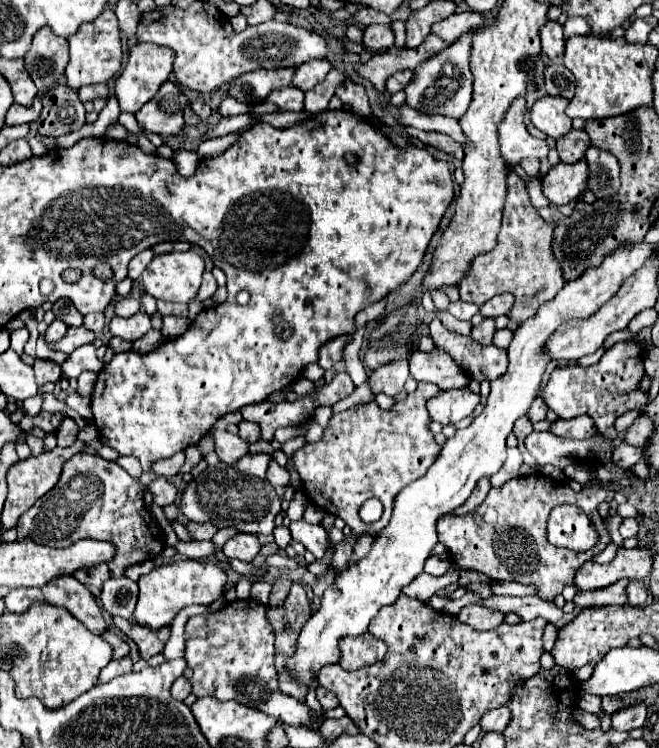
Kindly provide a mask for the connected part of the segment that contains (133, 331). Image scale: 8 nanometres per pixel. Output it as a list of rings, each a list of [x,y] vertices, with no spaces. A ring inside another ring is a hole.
[[[138,311],[134,317],[128,319],[120,319],[114,317],[110,321],[110,333],[116,337],[122,337],[126,341],[136,341],[140,337],[144,337],[150,331],[150,317],[144,311]]]

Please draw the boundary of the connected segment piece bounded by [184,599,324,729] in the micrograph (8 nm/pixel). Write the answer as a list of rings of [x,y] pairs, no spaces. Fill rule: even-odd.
[[[236,599],[216,613],[188,619],[186,661],[184,677],[192,683],[192,693],[196,697],[212,695],[220,701],[238,701],[268,715],[276,715],[294,727],[320,729],[324,721],[324,715],[316,717],[306,701],[280,691],[274,667],[274,631],[266,619],[266,607],[254,599]]]

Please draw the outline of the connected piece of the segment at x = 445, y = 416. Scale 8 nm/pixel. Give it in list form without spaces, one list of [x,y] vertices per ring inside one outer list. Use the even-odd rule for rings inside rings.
[[[464,387],[464,389],[450,389],[450,391],[438,393],[426,403],[426,407],[432,421],[450,425],[450,423],[462,421],[464,417],[470,417],[478,401],[480,397],[472,393],[468,387]]]

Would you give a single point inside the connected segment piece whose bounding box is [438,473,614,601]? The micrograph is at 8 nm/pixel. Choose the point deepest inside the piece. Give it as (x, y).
(505, 538)

